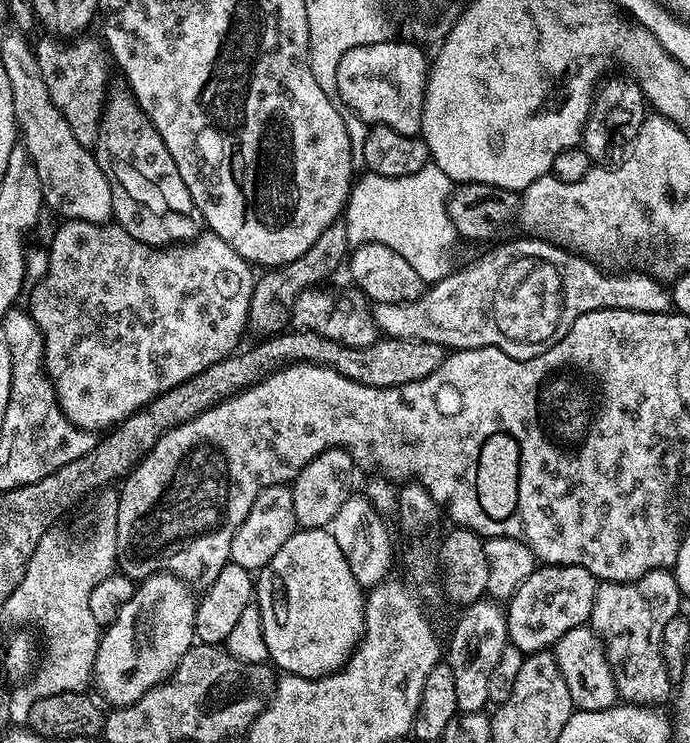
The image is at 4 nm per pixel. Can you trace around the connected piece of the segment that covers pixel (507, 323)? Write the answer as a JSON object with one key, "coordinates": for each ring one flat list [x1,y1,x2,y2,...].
{"coordinates":[[524,238,528,240,512,240,509,244,500,245,494,252,482,257,477,264,472,264,469,268,460,268,457,272,452,272,449,276,444,276,436,285,427,287,419,299,409,304,379,304,375,307,374,315,379,331,385,337,394,340,421,340,422,342,434,342,440,344,445,350,459,350,461,348,497,348,510,358,519,360,529,360,538,354,546,354,550,346,554,346,574,326,574,322,582,314,590,314,594,310,634,310,635,312,666,312,672,308,672,297,669,289,654,276,649,276,637,272,629,274,613,274,592,263,591,260,577,256,575,252,569,252,567,248,561,248,559,244,550,244,547,240,539,238]]}

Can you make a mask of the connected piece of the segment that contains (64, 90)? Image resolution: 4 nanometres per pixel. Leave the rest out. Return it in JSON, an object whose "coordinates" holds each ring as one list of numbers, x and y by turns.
{"coordinates":[[60,38,47,39,35,41,34,44,38,70,42,70,42,82,46,82,46,90,54,106,62,118,66,118,66,126,74,130,74,138,78,138,83,148,91,149,96,143,100,116,104,112,104,101,109,91,105,51,99,43,96,45,92,40,80,40,84,38,76,38,71,42]]}

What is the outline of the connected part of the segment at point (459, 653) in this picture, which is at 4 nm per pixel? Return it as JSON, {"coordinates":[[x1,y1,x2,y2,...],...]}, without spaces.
{"coordinates":[[488,598,467,605,461,612,464,613,452,632,452,641,446,644,446,662,454,670,460,712,484,712,490,704,490,674,494,674,494,666,498,666,498,658,502,658,502,650,510,642,508,618,505,609]]}

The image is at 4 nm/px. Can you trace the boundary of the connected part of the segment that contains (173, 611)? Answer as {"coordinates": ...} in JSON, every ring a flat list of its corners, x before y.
{"coordinates":[[159,572,158,575,150,576,147,580,136,584,136,593,132,595,130,602,126,602,126,606,118,610,118,618,113,624,103,629,94,658,92,666,94,688,104,695,105,705,121,708,138,702,138,698,142,698,146,690,163,684,175,672,178,662,182,662,182,658,192,649,196,640,194,614,198,600,195,595,192,597,191,592,193,591,189,585,168,572]]}

